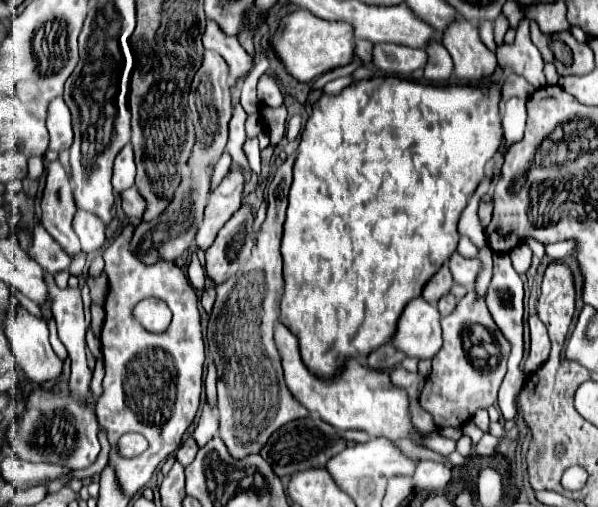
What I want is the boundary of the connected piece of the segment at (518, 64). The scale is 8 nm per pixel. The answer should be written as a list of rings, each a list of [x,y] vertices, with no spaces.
[[[523,18],[517,27],[514,42],[497,49],[497,59],[503,69],[511,67],[513,73],[524,77],[535,89],[547,85],[543,59],[530,39],[530,21],[527,18]]]

